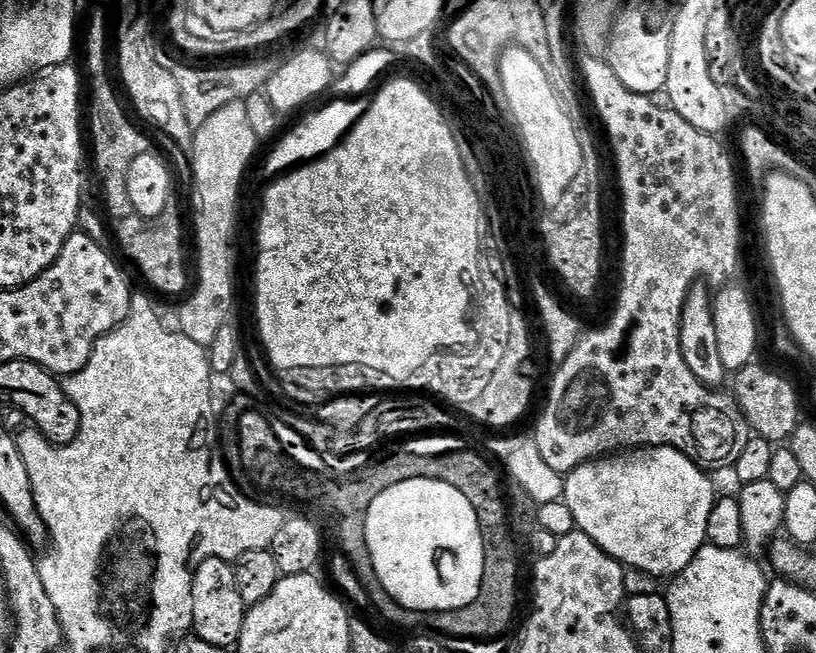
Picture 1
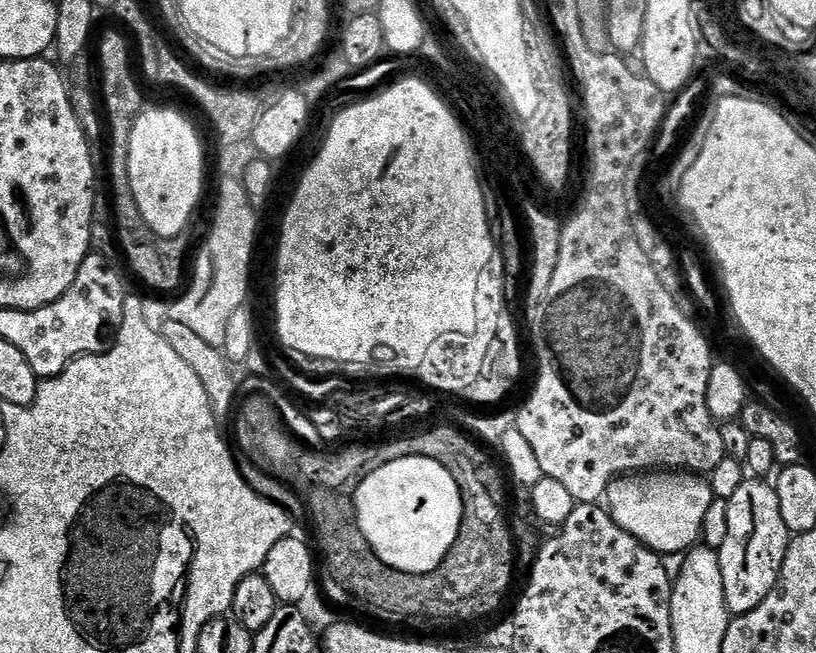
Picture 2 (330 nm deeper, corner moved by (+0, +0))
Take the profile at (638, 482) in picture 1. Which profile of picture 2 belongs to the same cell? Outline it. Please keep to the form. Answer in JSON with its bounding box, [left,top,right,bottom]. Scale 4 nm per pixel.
[606,470,713,554]

